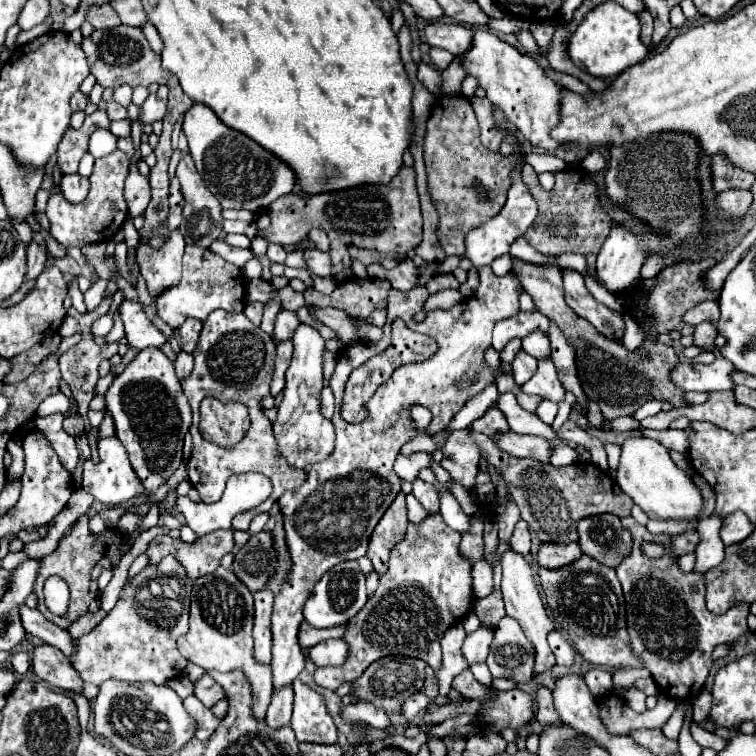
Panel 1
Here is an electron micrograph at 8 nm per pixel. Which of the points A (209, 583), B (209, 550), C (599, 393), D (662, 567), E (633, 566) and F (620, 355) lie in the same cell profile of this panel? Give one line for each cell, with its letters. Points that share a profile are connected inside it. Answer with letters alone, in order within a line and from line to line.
A
B
C F
D E

